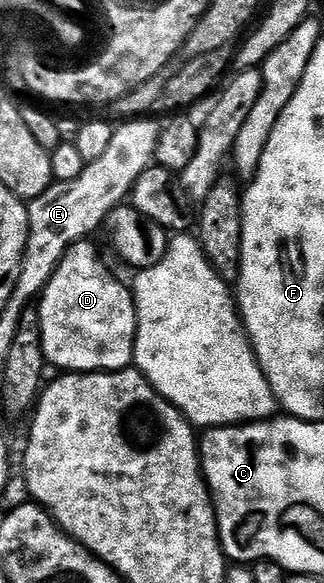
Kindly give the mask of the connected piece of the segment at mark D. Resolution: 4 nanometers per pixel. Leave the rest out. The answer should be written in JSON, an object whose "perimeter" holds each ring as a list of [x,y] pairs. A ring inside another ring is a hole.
{"perimeter":[[[81,241],[70,245],[60,264],[54,269],[50,281],[44,286],[43,295],[38,299],[40,313],[40,336],[45,360],[64,373],[87,373],[90,371],[123,371],[133,366],[134,345],[136,344],[136,302],[131,286],[123,283],[118,276],[96,256],[92,241]]]}

